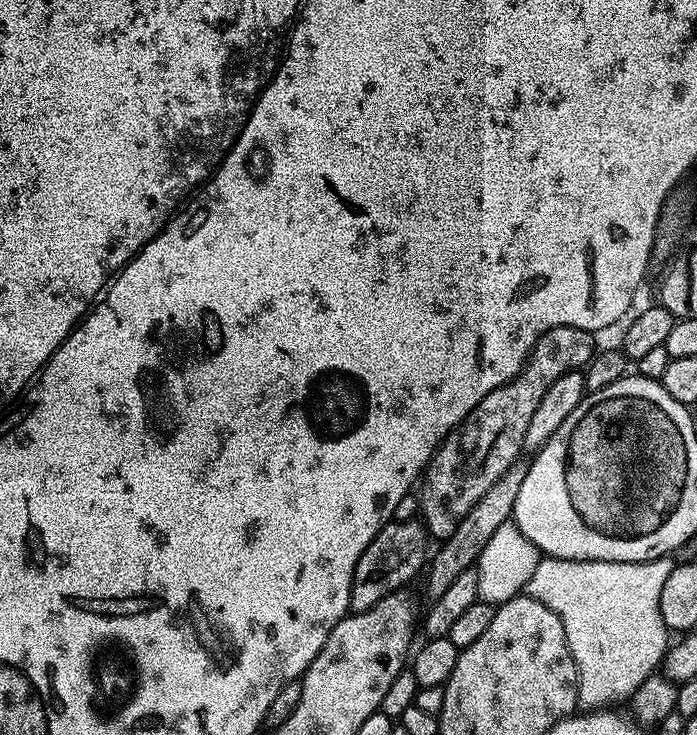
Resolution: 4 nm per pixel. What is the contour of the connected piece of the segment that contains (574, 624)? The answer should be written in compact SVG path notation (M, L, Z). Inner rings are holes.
M671 555L660 556L657 560L647 560L646 562L602 562L601 560L563 560L557 556L541 558L534 575L530 578L526 594L530 598L534 598L538 602L542 602L542 606L546 606L550 610L554 610L554 614L558 614L558 618L562 622L562 626L566 630L566 642L570 646L570 654L576 663L576 698L579 707L585 713L592 714L597 710L608 710L612 704L620 704L631 701L632 695L638 690L638 686L642 686L642 682L646 682L654 673L663 665L664 654L670 647L670 629L662 622L662 610L660 609L660 599L662 598L662 586L666 583L666 578L670 578L670 570L674 567L674 560Z

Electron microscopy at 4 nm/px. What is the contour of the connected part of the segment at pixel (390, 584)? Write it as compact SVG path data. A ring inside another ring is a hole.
M396 520L384 525L384 529L376 535L374 542L366 546L362 558L358 558L358 566L354 570L354 578L350 586L349 609L352 612L370 610L382 598L391 592L401 591L420 570L425 567L424 540L426 529L423 523L411 520Z

